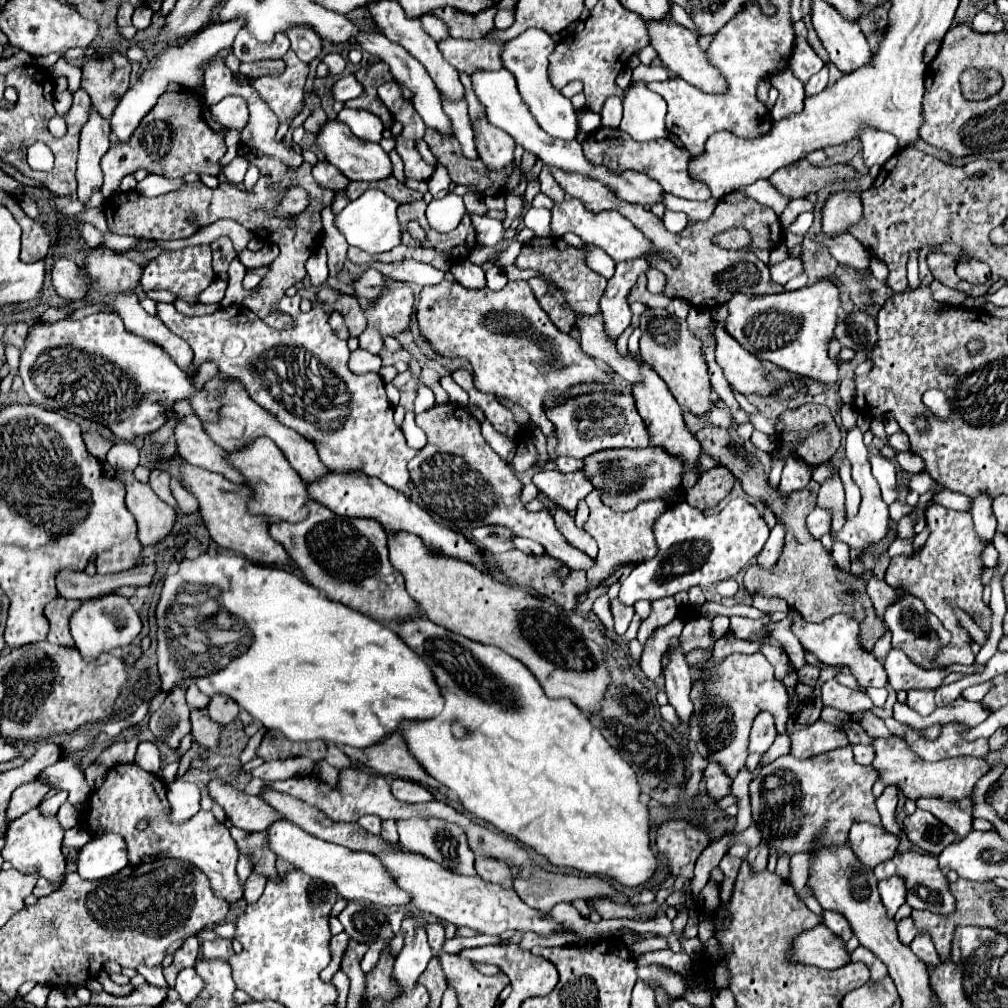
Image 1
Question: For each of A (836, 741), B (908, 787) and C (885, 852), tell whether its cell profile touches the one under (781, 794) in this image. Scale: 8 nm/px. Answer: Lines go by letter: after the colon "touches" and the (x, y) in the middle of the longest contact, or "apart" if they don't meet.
A: touches (825, 752)
B: touches (877, 771)
C: touches (861, 821)

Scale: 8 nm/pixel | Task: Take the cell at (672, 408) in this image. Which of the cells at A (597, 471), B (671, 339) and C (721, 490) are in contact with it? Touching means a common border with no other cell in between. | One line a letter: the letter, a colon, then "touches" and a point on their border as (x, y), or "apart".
A: touches (673, 455)
B: touches (665, 383)
C: touches (695, 484)

